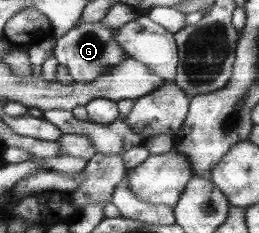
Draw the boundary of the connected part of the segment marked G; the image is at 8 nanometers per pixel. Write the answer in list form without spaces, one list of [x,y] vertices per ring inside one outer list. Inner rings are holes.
[[[85,22],[73,28],[66,35],[55,39],[53,54],[59,65],[67,67],[68,73],[79,82],[91,82],[104,75],[111,67],[129,58],[125,48],[115,41],[115,29],[100,22]]]

